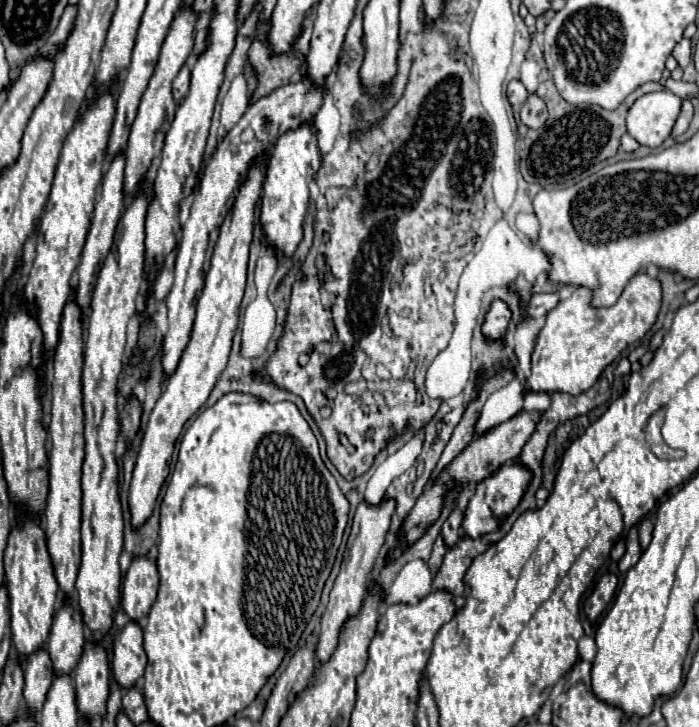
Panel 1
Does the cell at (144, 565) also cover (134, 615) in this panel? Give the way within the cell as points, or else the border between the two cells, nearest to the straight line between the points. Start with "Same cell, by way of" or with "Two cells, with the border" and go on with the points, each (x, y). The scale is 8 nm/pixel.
Same cell, by way of (133, 576), (132, 614)

